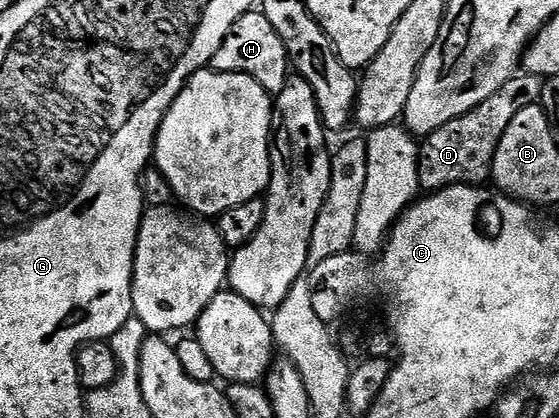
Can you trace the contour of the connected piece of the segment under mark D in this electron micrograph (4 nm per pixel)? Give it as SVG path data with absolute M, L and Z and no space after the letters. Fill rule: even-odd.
M523 71L514 75L492 98L480 102L476 110L468 110L460 118L440 126L431 136L421 141L418 150L418 183L427 193L439 192L442 188L450 188L454 184L483 183L482 179L490 176L490 168L494 165L496 146L500 146L500 138L504 138L504 130L528 106L539 103L542 98L543 77L534 76Z

